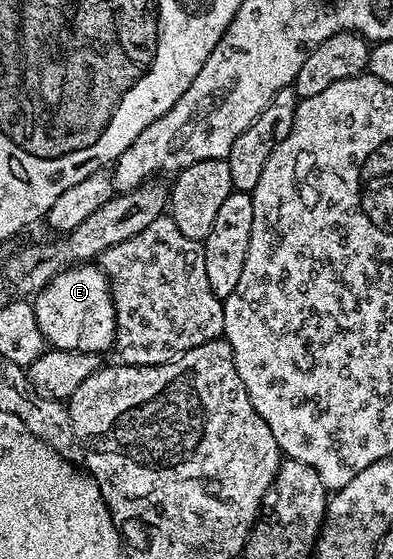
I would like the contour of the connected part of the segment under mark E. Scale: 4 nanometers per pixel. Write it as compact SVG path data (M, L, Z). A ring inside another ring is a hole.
M86 262L75 264L72 268L64 268L58 276L51 278L46 288L36 293L32 306L35 310L35 322L39 322L49 348L105 354L108 348L110 351L116 345L117 319L115 318L113 295L109 292L109 278L96 263Z

